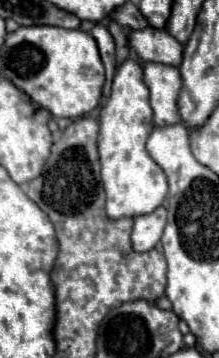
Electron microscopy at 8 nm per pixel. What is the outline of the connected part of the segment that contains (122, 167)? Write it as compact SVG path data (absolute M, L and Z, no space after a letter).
M126 60L112 80L112 92L106 104L100 110L100 130L98 130L98 154L100 154L100 176L104 182L106 192L106 216L110 220L120 218L134 218L142 214L154 212L166 198L168 184L166 176L162 176L162 170L154 160L150 160L150 154L146 152L146 136L150 134L152 124L152 112L150 112L150 94L146 92L146 84L142 84L142 68L138 68L138 60Z

